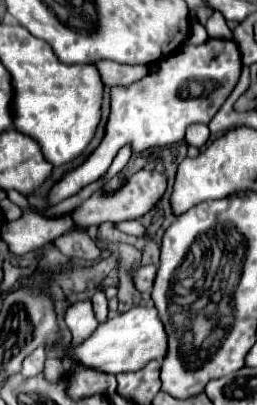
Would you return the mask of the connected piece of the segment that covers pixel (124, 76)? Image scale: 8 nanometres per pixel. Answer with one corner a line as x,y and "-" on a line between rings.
110,60
96,62
96,68
100,70
104,84
108,86
128,86
134,84
138,78
144,78
144,74
148,74
148,66
128,66

